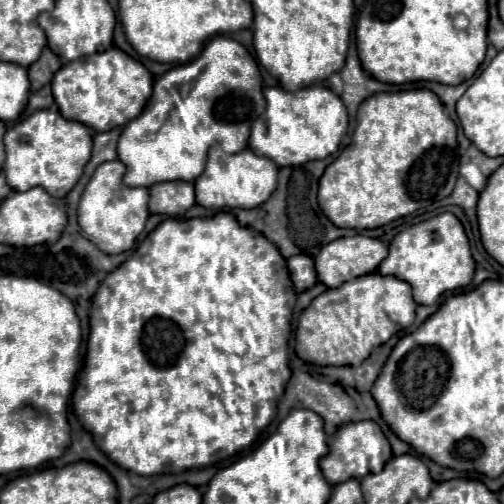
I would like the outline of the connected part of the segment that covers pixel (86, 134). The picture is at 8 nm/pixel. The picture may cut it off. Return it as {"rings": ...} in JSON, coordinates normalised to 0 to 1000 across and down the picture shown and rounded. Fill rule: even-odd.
{"rings":[[[75,218],[12,262],[8,290],[8,345],[20,373],[48,381],[67,369],[83,369],[99,389],[127,393],[147,373],[171,321],[179,317],[183,266],[167,246],[123,234],[119,222]]]}

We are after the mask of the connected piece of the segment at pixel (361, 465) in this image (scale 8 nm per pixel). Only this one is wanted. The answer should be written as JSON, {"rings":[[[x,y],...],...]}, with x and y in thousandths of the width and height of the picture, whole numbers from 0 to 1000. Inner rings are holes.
{"rings":[[[722,833],[722,837],[698,837],[679,845],[655,873],[655,897],[635,913],[635,929],[647,944],[647,952],[663,964],[675,956],[687,956],[694,948],[706,948],[718,956],[722,944],[730,940],[754,940],[762,925],[774,917],[778,897],[766,865],[758,861],[754,845],[746,837]],[[762,897],[762,905],[758,905]]]}

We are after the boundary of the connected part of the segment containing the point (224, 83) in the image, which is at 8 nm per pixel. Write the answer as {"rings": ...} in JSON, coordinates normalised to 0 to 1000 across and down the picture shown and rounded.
{"rings":[[[448,71],[421,75],[401,107],[377,127],[341,135],[325,151],[310,155],[302,202],[290,218],[246,250],[234,278],[234,313],[250,325],[246,365],[250,369],[302,369],[329,357],[385,361],[409,325],[409,302],[421,286],[437,286],[448,306],[476,302],[492,290],[496,250],[528,218],[528,198],[520,187],[520,155],[508,119],[496,103],[468,79]]]}

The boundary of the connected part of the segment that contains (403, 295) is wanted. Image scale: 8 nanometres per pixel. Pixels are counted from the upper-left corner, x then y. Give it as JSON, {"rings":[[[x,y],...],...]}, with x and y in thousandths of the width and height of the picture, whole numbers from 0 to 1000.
{"rings":[[[750,540],[710,548],[663,575],[647,575],[631,591],[623,591],[619,603],[599,619],[587,651],[587,702],[595,714],[631,726],[710,726],[734,706],[738,690],[770,679],[774,667],[790,655],[817,647],[821,615],[825,603],[817,591],[813,563],[782,548],[754,548]]]}

